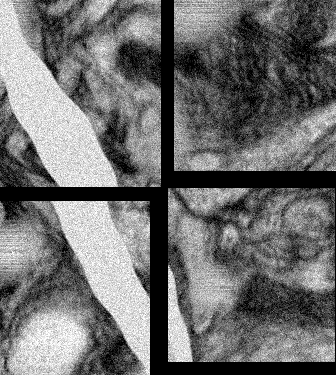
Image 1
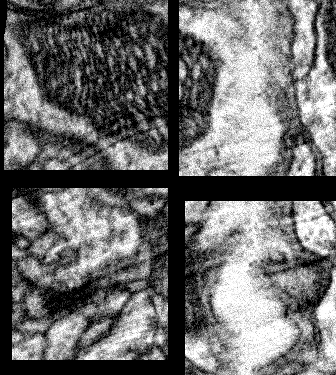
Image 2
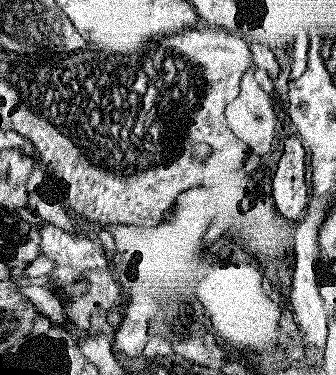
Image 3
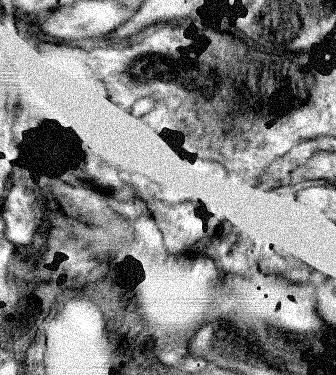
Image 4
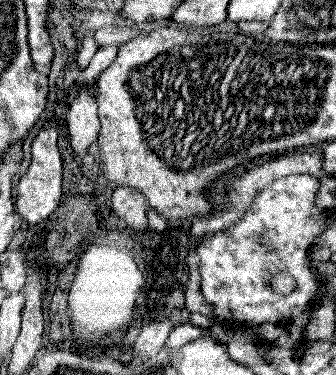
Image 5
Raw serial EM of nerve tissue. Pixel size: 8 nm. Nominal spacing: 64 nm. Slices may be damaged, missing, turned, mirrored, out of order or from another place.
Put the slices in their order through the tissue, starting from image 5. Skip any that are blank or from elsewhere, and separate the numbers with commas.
5, 2, 3, 1, 4

